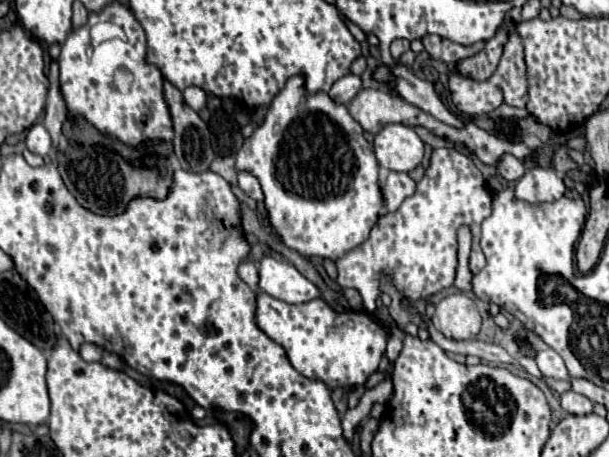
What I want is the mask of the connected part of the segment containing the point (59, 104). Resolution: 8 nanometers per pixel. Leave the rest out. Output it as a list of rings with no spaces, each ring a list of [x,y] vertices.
[[[55,59],[51,61],[51,71],[49,71],[49,95],[47,95],[47,105],[45,105],[45,119],[43,125],[53,137],[53,149],[57,149],[57,139],[61,135],[61,125],[67,119],[67,105],[63,99],[63,93],[59,89],[59,67]]]

